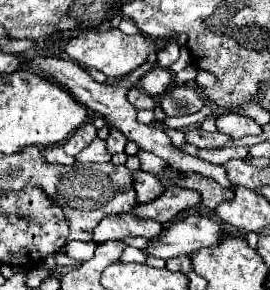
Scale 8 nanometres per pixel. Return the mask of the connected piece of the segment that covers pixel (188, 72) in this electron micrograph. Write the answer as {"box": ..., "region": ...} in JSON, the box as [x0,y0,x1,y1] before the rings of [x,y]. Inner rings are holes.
{"box":[174,63,199,85],"region":[[[192,63],[182,71],[178,72],[175,75],[174,81],[176,85],[181,85],[181,84],[194,81],[198,75],[198,72],[199,72],[198,68],[196,68],[196,65]],[[191,67],[193,67],[193,70],[191,69]]]}

